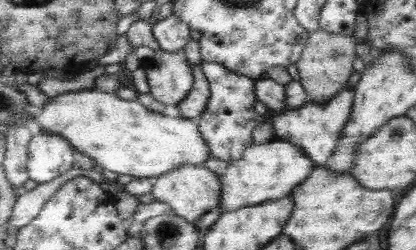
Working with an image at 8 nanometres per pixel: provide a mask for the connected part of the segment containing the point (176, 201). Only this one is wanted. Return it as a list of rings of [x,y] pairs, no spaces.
[[[186,165],[156,177],[153,198],[166,202],[174,214],[182,216],[199,229],[210,229],[224,214],[221,210],[223,201],[223,183],[220,177],[204,165]]]

